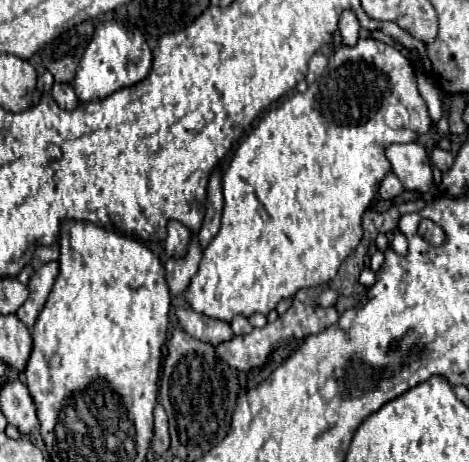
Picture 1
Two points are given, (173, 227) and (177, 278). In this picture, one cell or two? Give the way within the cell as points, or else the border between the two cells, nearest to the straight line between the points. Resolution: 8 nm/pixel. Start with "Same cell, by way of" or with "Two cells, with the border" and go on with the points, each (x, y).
Two cells, with the border (169, 257), (184, 257), (186, 250), (189, 248), (189, 241), (191, 241), (191, 237), (194, 234)

